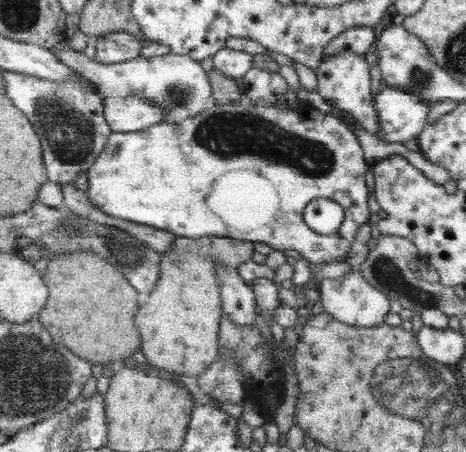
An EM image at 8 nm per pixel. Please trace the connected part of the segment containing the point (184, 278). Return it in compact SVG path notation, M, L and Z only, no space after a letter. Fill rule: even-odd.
M177 237L172 248L163 253L161 262L160 280L157 282L156 290L152 291L152 296L140 308L140 316L144 316L144 346L142 352L148 358L147 362L153 366L155 372L170 373L184 376L198 377L208 365L218 359L218 327L222 317L222 300L219 298L218 278L215 277L215 266L226 265L237 268L240 263L251 260L253 244L247 241L234 240L226 237L201 237L183 238Z

